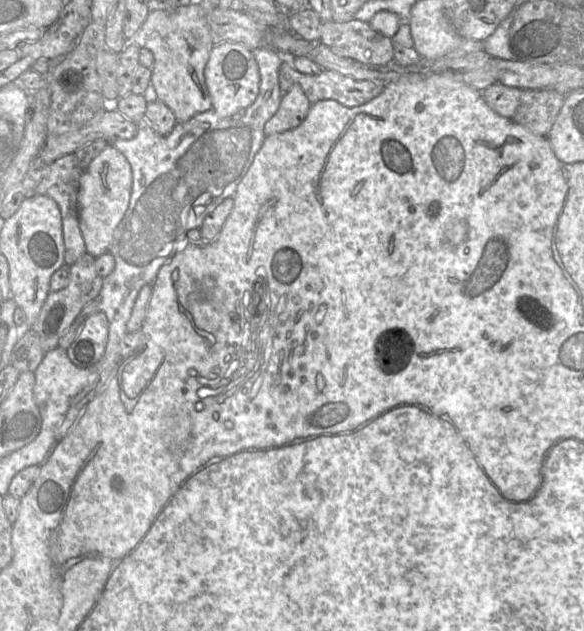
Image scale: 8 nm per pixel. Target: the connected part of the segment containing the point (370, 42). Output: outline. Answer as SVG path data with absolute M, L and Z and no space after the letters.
M361 20L322 22L319 42L338 55L366 65L385 66L394 62L392 38Z

